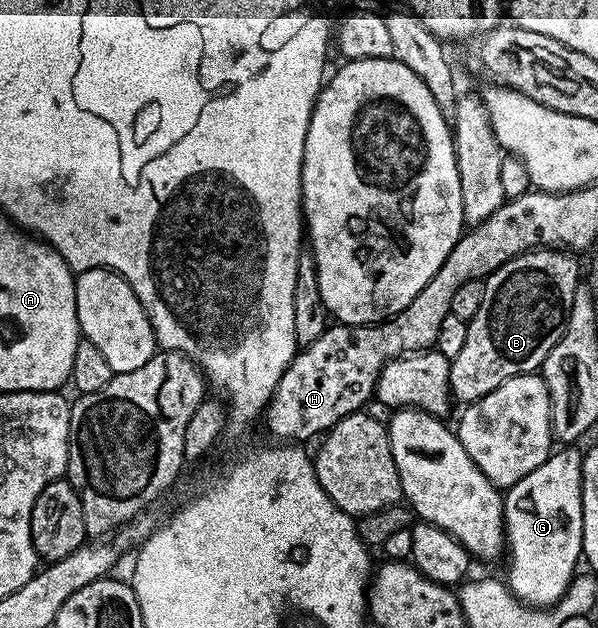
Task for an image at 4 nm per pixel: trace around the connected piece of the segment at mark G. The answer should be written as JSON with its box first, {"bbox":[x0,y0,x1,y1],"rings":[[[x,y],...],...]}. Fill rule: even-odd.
{"bbox":[504,445,582,605],"rings":[[[564,445],[504,495],[506,547],[512,551],[506,582],[521,603],[548,605],[568,591],[582,559],[581,448]]]}

